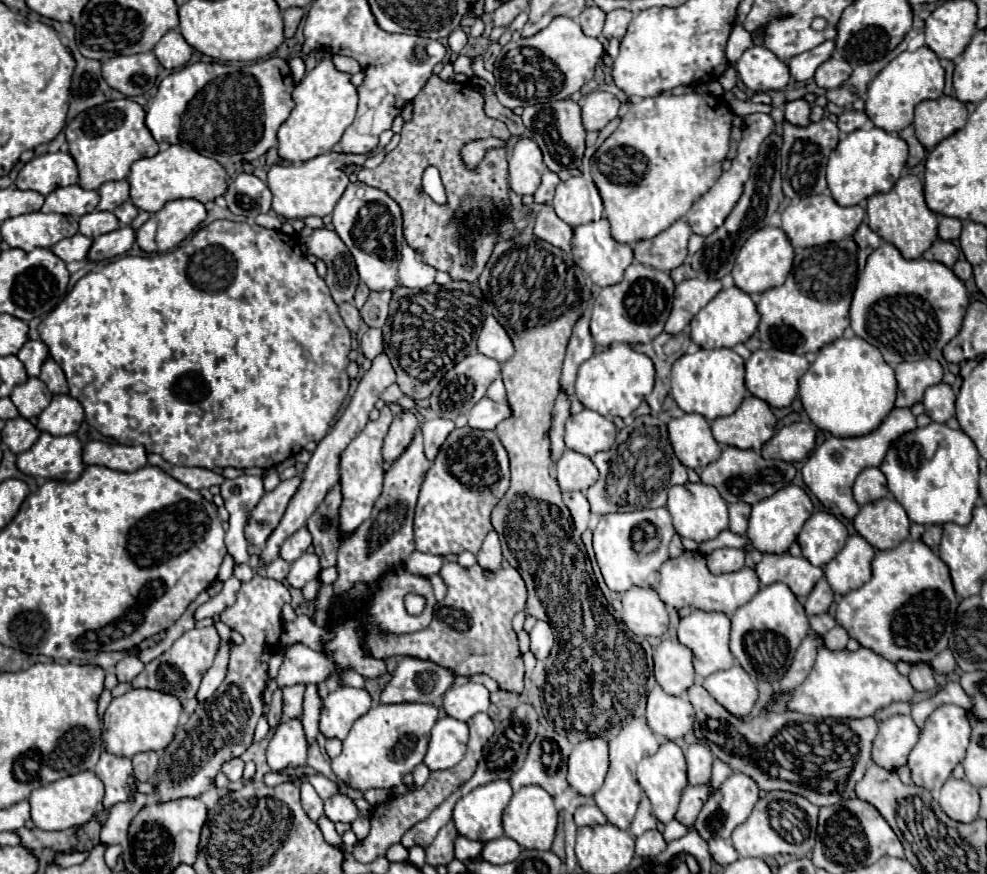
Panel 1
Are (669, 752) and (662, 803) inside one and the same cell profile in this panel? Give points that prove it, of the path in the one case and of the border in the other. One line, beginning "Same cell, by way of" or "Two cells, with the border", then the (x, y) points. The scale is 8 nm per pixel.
Same cell, by way of (664, 803)

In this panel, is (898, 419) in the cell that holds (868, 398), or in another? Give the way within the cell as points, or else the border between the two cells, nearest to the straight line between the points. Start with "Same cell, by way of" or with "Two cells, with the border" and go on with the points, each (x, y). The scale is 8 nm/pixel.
Two cells, with the border (831, 435), (837, 438), (854, 438), (870, 434), (873, 430), (876, 430), (876, 427), (880, 426), (880, 423), (896, 407)

